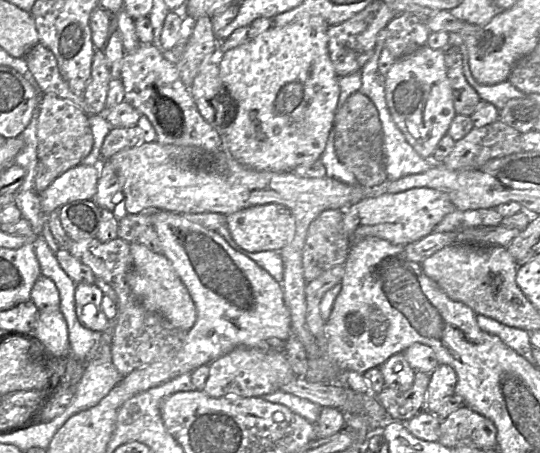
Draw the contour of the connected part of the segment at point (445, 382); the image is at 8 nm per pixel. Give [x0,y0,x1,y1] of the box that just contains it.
[425,364,457,414]

